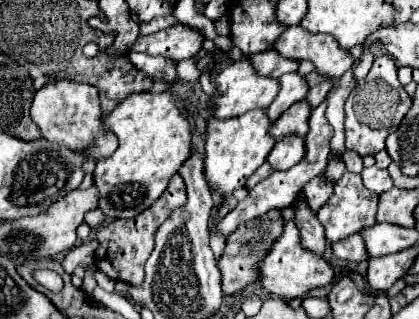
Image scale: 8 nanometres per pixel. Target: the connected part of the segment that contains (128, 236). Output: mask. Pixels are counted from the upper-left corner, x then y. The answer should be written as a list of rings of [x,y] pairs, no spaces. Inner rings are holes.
[[[176,175],[176,179],[172,179],[172,183],[168,185],[168,191],[164,191],[164,195],[152,207],[148,207],[148,211],[136,215],[136,219],[116,219],[102,225],[96,233],[100,241],[96,249],[96,267],[104,271],[108,277],[112,277],[114,281],[120,279],[124,283],[138,287],[144,281],[144,263],[152,253],[154,233],[156,227],[160,227],[160,217],[172,213],[176,209],[176,203],[186,203],[186,185],[180,175]]]

